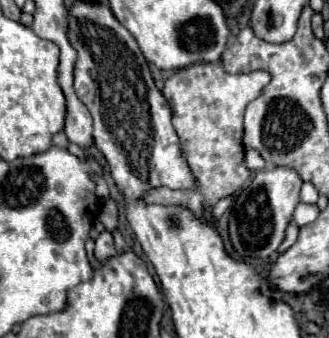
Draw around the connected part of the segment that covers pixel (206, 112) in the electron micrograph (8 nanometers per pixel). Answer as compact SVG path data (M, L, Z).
M195 63L175 71L163 85L163 95L171 103L173 127L181 139L181 149L195 175L197 189L193 191L171 191L153 189L147 193L147 203L161 205L185 205L193 213L201 213L203 207L213 207L221 197L237 191L249 177L251 171L245 167L243 155L243 111L249 101L257 99L261 89L271 81L267 71L251 71L231 75L225 73L219 63Z

